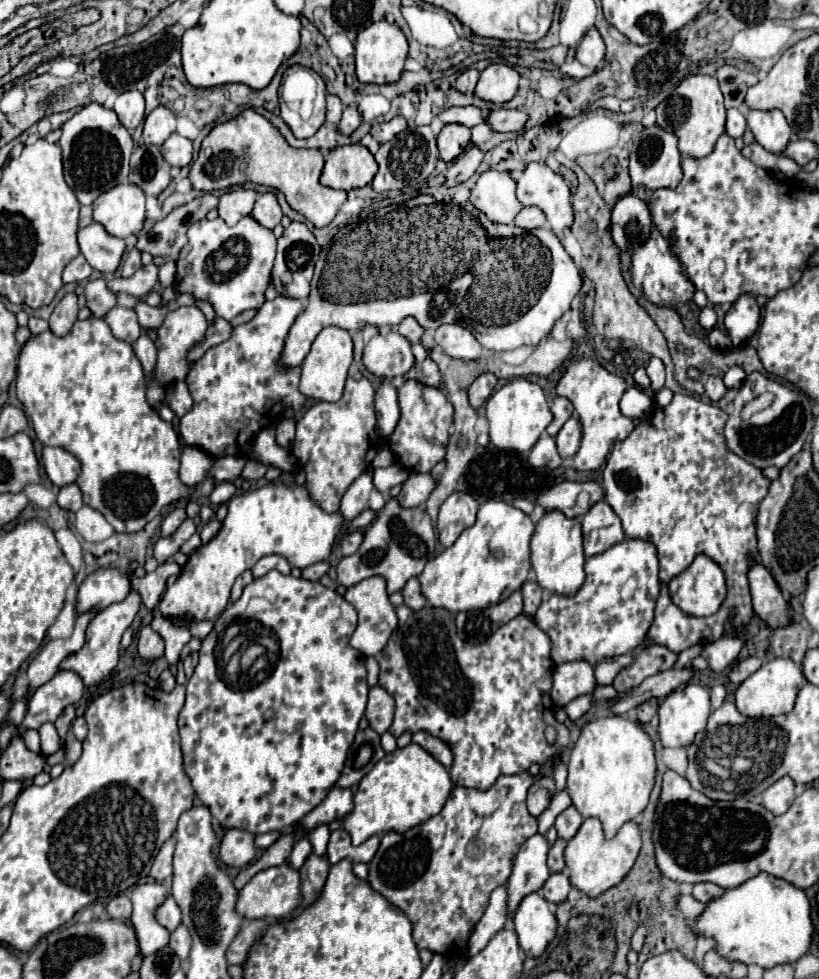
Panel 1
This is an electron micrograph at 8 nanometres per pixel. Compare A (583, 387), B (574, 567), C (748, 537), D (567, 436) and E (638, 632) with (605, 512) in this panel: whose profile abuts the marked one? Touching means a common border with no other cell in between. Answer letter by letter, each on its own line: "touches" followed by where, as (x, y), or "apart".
A: apart
B: touches (583, 537)
C: touches (617, 516)
D: apart
E: touches (606, 548)

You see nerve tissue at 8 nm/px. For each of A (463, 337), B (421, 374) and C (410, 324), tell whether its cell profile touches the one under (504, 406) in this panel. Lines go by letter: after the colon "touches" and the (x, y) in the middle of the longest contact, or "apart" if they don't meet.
A: apart
B: apart
C: apart

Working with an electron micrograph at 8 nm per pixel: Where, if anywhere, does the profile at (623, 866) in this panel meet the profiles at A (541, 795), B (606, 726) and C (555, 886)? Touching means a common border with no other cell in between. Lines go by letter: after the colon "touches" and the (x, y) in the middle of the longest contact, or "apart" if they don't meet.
A: apart
B: touches (602, 826)
C: touches (569, 877)

